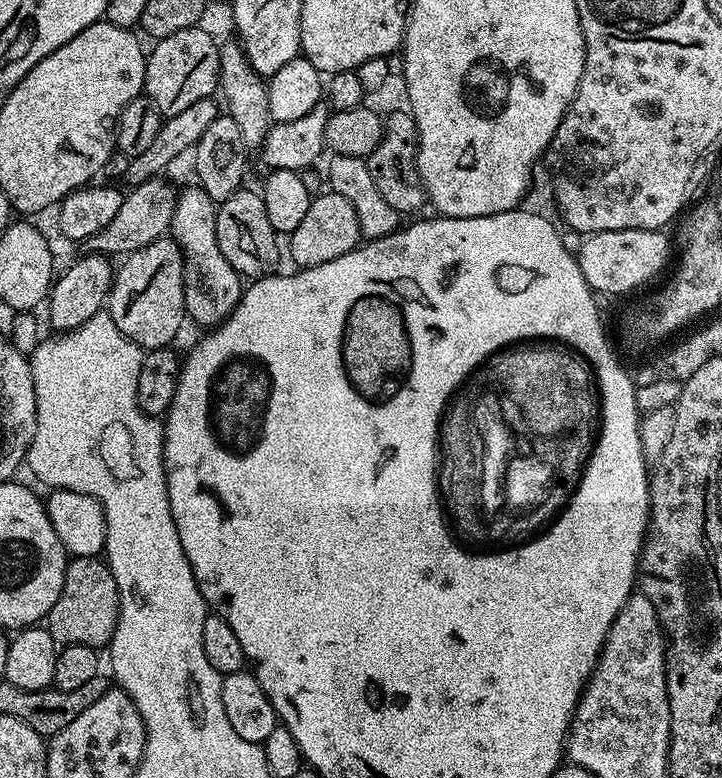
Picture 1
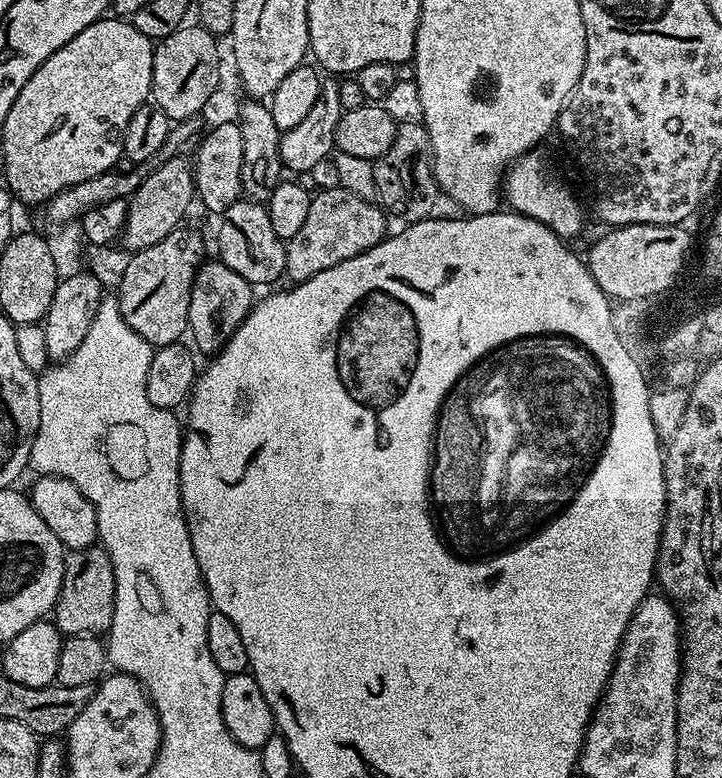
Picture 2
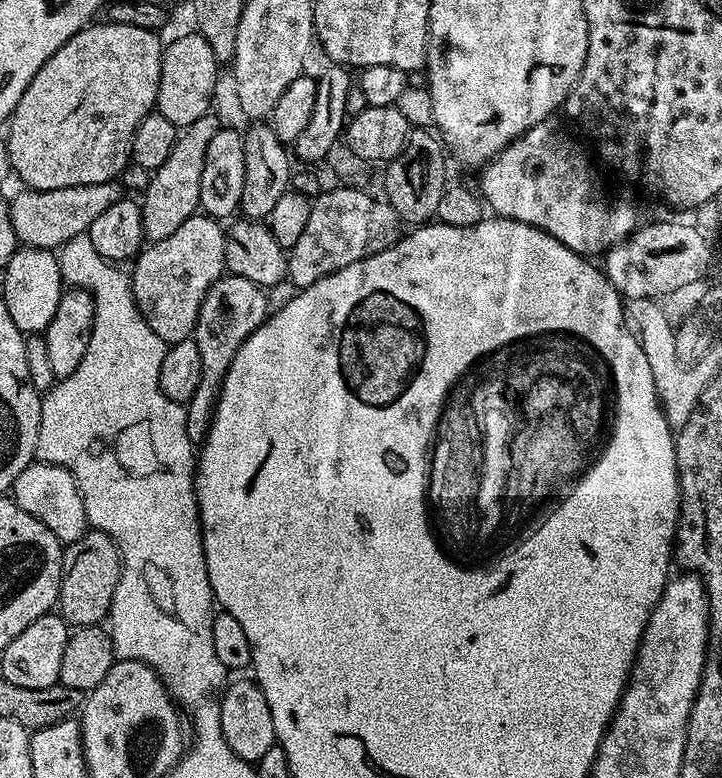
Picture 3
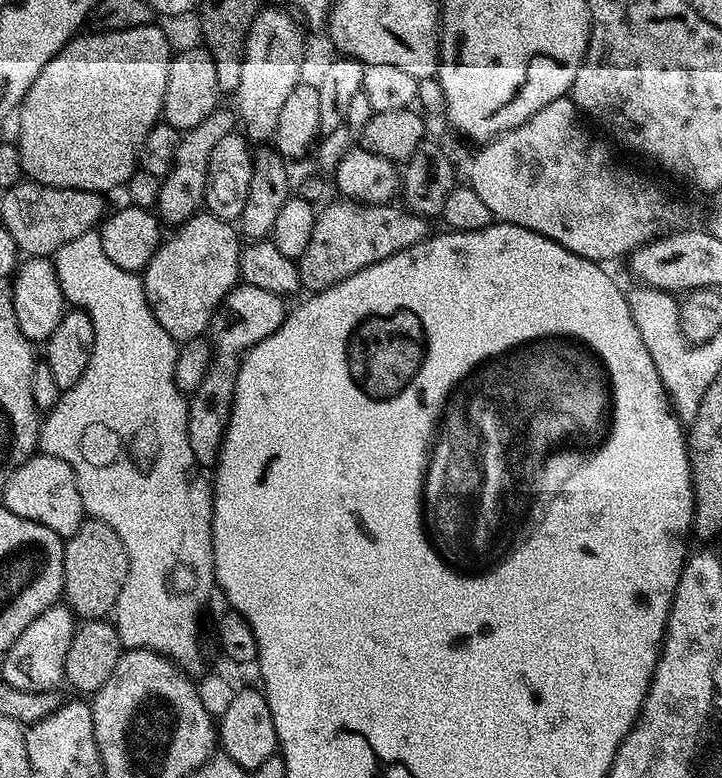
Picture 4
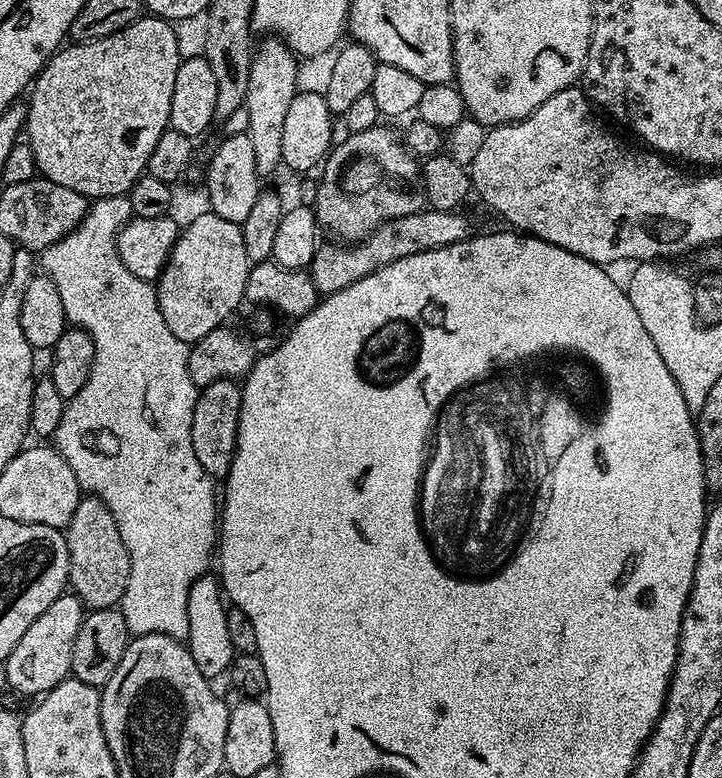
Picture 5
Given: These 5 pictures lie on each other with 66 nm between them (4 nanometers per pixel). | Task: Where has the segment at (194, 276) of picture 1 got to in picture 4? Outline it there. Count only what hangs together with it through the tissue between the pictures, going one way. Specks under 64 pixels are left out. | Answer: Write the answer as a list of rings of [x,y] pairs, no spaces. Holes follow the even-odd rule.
[[[242,282],[228,292],[227,298],[213,312],[206,333],[212,349],[212,362],[203,375],[202,382],[187,399],[187,437],[191,453],[199,467],[210,468],[215,465],[232,409],[234,386],[242,355],[270,334],[274,334],[278,326],[282,326],[290,311],[289,305],[284,304],[287,304],[285,297]]]

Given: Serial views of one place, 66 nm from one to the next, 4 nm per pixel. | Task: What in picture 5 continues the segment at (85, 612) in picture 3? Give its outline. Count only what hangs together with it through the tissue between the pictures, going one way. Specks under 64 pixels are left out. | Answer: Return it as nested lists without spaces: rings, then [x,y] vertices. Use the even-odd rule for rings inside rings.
[[[85,495],[78,502],[78,510],[74,510],[74,518],[70,518],[64,541],[68,547],[68,588],[80,599],[85,609],[116,608],[126,590],[126,582],[130,582],[132,567],[126,542],[122,542],[122,534],[118,534],[118,522],[114,522],[114,514],[110,514],[97,496]]]

